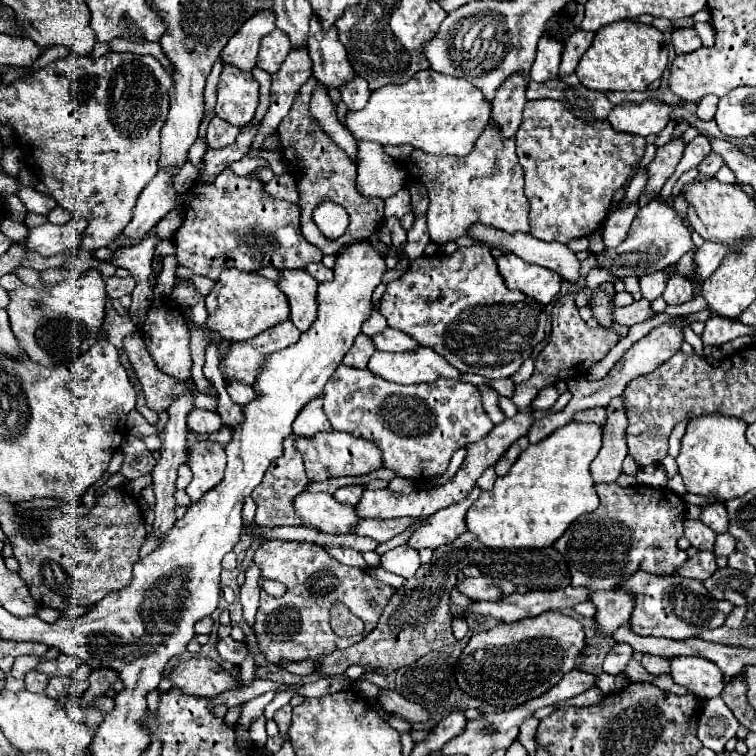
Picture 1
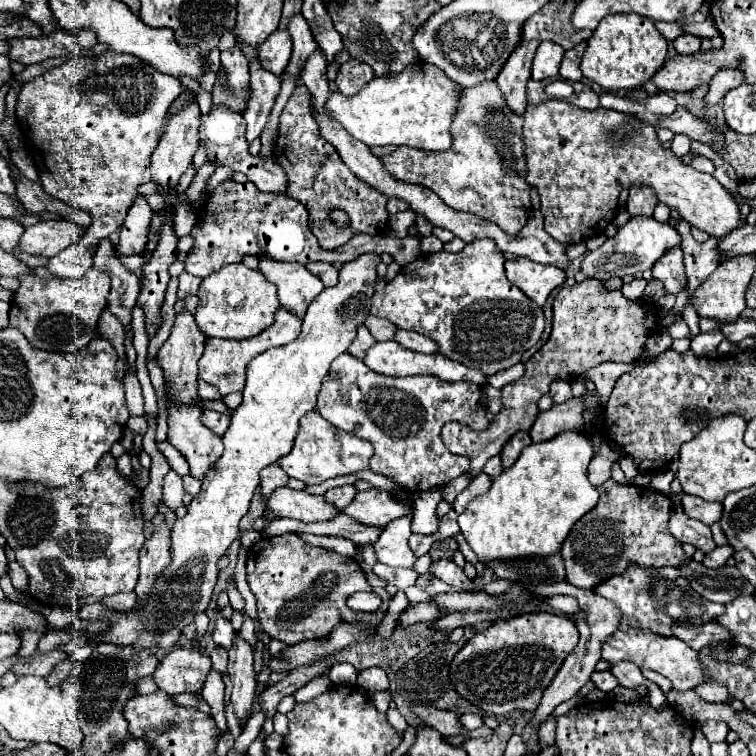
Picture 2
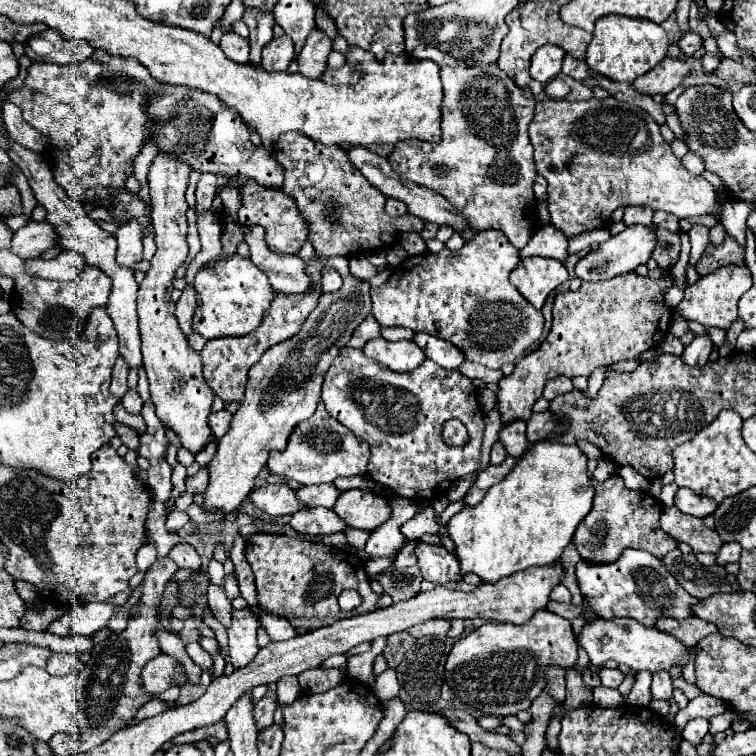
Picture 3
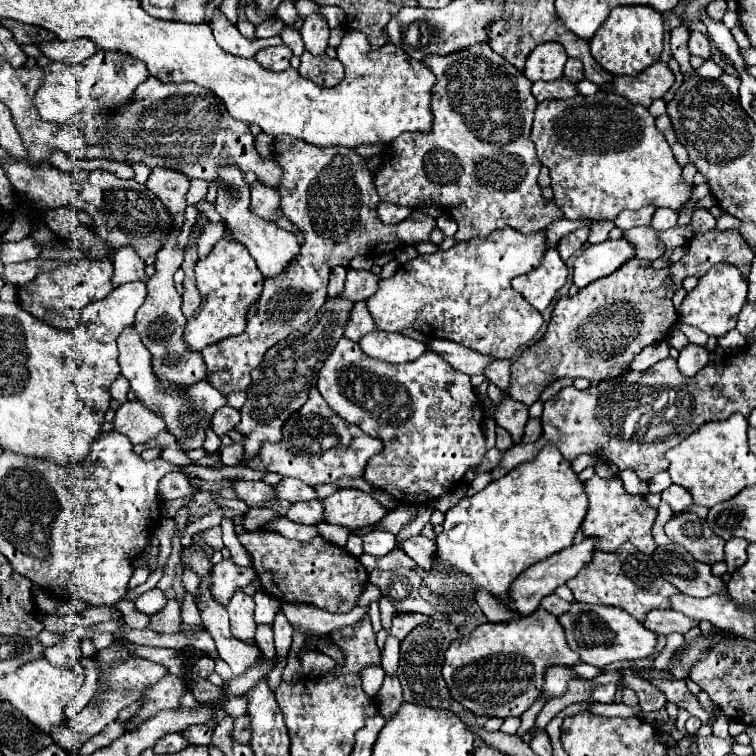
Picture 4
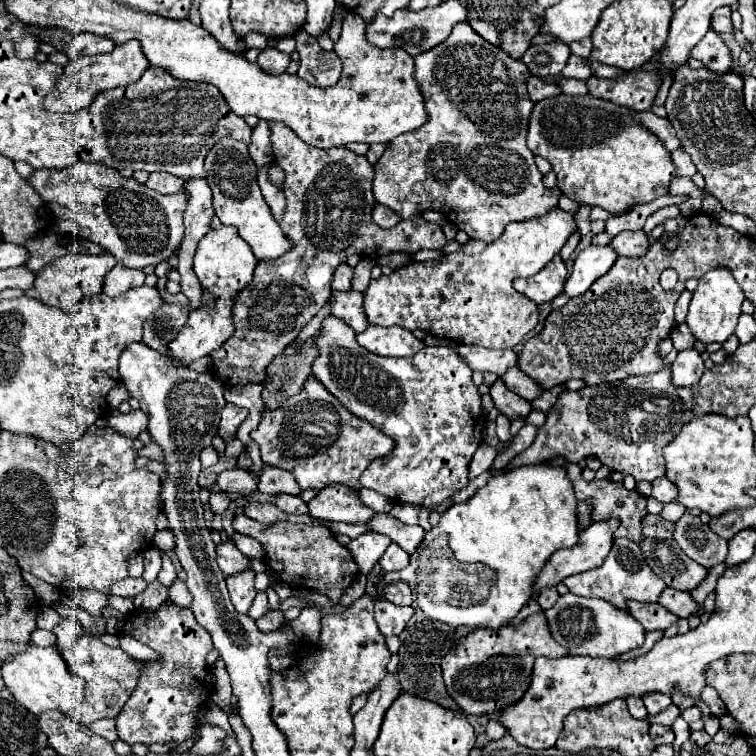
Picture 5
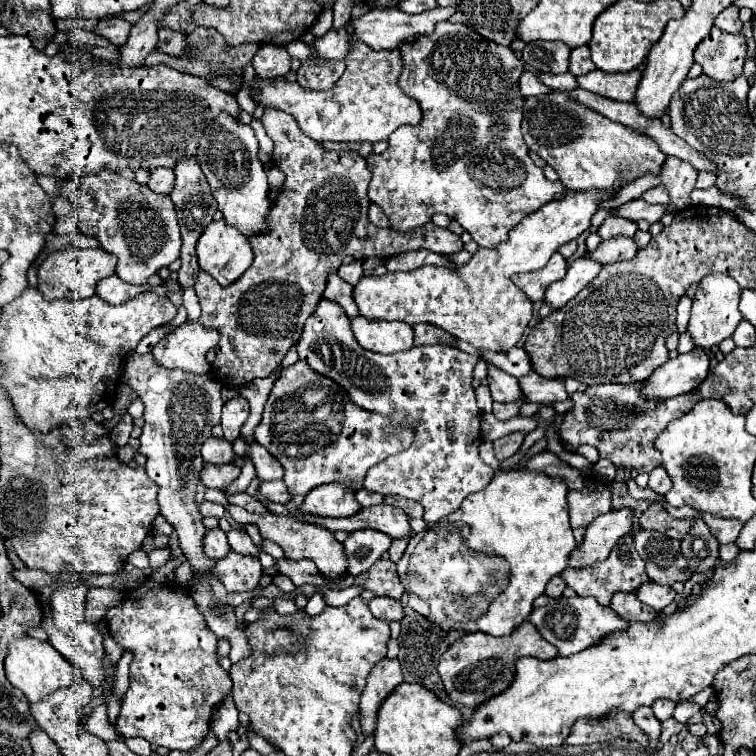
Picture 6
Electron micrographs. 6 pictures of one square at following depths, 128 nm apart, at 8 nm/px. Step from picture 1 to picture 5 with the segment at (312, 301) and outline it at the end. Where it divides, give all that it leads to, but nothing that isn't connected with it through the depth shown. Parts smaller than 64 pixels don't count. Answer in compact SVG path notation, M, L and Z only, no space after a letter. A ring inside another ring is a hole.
M220 138L214 148L210 148L204 164L208 172L208 186L212 188L214 196L214 212L220 218L224 226L238 228L238 234L250 244L254 256L262 262L276 260L284 252L292 248L292 242L284 236L278 222L272 218L272 212L268 204L262 198L262 192L256 182L256 164L250 160L248 146L240 140L232 138Z

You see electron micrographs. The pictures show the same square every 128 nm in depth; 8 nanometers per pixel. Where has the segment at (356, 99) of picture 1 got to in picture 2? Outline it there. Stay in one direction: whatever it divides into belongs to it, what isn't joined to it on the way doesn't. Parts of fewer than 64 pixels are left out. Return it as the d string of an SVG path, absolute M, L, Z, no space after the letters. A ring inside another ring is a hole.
M348 60L338 68L338 76L336 76L336 86L340 90L340 94L344 96L354 96L356 92L360 92L370 80L374 78L374 72L368 64L358 62L358 60Z

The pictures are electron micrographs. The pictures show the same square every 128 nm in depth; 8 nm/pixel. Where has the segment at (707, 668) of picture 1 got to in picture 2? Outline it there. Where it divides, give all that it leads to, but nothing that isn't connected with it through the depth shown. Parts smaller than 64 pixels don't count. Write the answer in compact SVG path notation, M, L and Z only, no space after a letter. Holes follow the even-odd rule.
M632 628L632 630L626 630L626 632L618 630L614 636L610 636L604 642L602 658L606 662L630 660L630 662L634 662L638 666L646 666L646 668L666 676L672 682L674 690L680 690L680 692L692 690L698 684L706 682L706 672L704 672L704 666L702 666L696 650L692 650L688 644L684 644L678 638L664 638L664 636L658 636L658 634L640 630L640 628Z

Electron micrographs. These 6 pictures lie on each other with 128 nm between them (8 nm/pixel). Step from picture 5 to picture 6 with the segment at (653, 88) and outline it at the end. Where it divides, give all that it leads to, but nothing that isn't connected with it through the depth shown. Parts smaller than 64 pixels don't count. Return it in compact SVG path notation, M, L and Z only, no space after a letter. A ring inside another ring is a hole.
M592 70L584 76L578 76L576 80L580 88L592 94L606 96L610 100L620 100L620 102L634 102L640 78L642 74L638 70L626 74L606 74L602 70Z

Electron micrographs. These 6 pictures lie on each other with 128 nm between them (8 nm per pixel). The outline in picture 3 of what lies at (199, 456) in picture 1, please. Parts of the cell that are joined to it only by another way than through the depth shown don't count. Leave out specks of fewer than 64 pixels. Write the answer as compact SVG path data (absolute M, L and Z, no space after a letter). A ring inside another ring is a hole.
M158 152L154 162L150 164L148 186L150 186L150 200L152 200L152 226L156 232L154 240L156 240L158 250L152 256L146 278L142 280L140 290L138 290L138 322L140 322L140 336L142 336L142 356L144 356L144 366L146 366L148 380L150 380L150 396L152 396L152 402L156 406L156 416L162 420L162 424L166 428L170 428L180 438L182 448L190 450L192 454L198 454L200 450L204 450L206 444L210 444L214 440L214 434L208 426L208 414L212 412L214 394L202 376L200 354L188 346L186 336L180 332L178 320L174 316L174 302L170 300L170 292L174 290L174 286L172 286L174 272L188 256L188 244L186 244L186 230L188 230L186 210L188 210L188 204L184 198L184 192L188 186L188 174L190 174L188 164L180 162L180 158L174 152Z

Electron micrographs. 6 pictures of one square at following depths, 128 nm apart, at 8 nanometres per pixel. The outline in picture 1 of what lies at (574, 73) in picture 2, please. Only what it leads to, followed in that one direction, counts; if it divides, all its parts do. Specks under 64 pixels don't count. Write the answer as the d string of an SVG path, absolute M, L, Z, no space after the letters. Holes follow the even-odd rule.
M578 4L578 12L574 16L574 28L576 32L572 32L572 36L568 36L568 40L564 42L564 52L562 52L562 64L560 64L560 76L568 76L576 70L582 54L592 46L594 40L594 32L584 32L580 28L584 16L584 6Z

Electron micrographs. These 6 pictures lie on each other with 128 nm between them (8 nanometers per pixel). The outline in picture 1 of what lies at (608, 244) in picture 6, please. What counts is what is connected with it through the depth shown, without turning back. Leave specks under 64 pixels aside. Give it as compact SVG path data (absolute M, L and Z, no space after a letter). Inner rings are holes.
M674 274L668 282L662 298L666 300L666 304L684 304L684 302L690 302L694 298L694 288L684 276Z

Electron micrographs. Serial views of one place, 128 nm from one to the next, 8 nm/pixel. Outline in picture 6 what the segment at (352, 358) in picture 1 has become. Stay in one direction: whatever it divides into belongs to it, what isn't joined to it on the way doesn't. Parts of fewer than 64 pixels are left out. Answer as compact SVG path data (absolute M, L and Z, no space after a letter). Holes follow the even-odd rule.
M330 274L326 290L324 290L324 298L332 300L336 304L340 304L344 308L344 312L348 314L348 318L356 318L358 316L358 308L352 300L352 286L346 284L344 280L338 278L338 274Z

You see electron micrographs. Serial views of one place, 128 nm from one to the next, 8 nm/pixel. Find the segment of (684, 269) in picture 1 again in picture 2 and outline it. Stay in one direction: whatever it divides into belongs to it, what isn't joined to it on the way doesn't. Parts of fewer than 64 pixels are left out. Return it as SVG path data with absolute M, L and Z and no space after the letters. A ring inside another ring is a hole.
M686 220L676 222L676 230L682 236L682 252L684 252L684 266L688 278L688 294L696 290L712 270L716 270L720 252L718 252L718 238L710 236L704 244L698 244L690 234L690 224ZM690 302L684 306L684 312L682 312L682 314L684 314L684 322L688 324L688 328L690 328L692 336L696 336L696 334L700 332L700 330L698 330L698 320L700 320L700 318L696 316L696 310L692 308L692 304L690 304Z

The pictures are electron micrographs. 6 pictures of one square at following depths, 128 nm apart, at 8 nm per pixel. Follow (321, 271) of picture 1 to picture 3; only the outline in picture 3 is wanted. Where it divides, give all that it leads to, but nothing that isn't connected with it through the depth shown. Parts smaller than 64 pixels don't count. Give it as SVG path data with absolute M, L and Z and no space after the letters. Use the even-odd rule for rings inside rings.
M324 268L320 284L322 284L322 292L336 292L342 286L342 276L334 268Z

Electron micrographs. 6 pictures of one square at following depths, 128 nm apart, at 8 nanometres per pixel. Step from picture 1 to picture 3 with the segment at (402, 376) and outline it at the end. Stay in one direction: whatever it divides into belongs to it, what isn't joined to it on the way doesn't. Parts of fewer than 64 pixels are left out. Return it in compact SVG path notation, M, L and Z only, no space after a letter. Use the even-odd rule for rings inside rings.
M382 336L370 340L364 346L364 354L394 372L410 372L426 360L424 352L420 352L420 348L412 340L388 342ZM466 362L458 370L460 370L460 374L466 374L470 380L482 380L484 384L498 382L502 378L500 370L490 370L490 368L484 368L482 364L474 364L474 362Z

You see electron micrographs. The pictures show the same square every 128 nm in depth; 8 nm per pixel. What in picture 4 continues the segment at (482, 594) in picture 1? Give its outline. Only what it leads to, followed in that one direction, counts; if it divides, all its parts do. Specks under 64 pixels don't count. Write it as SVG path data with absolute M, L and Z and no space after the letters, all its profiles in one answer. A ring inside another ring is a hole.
M414 536L410 540L406 540L402 544L402 550L424 570L424 572L430 572L432 570L432 562L434 562L434 556L436 556L436 542L434 540L428 540L424 536Z

